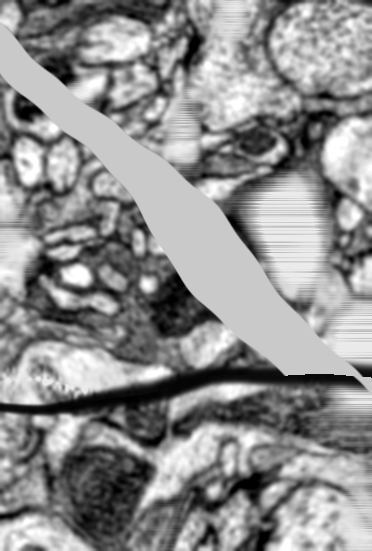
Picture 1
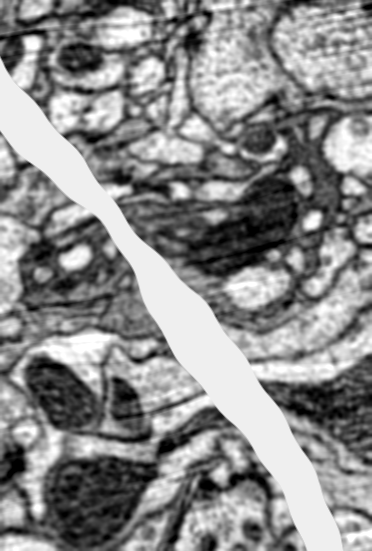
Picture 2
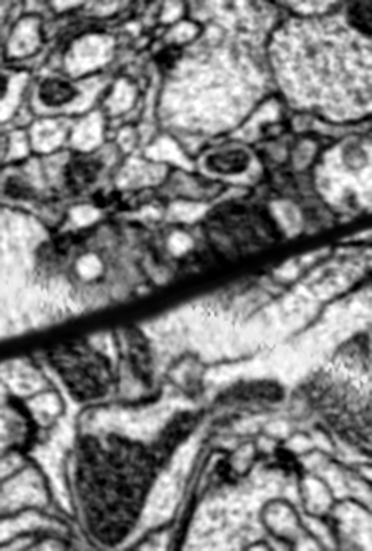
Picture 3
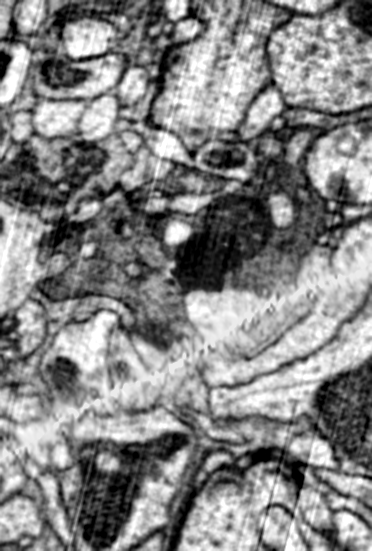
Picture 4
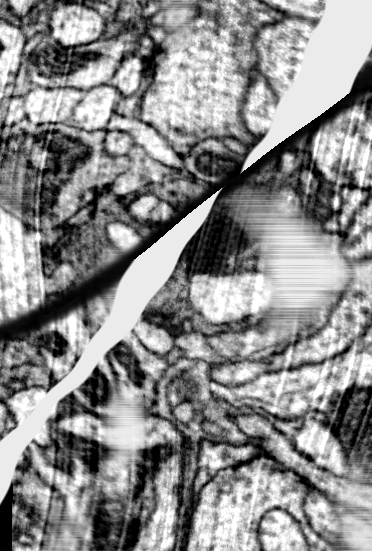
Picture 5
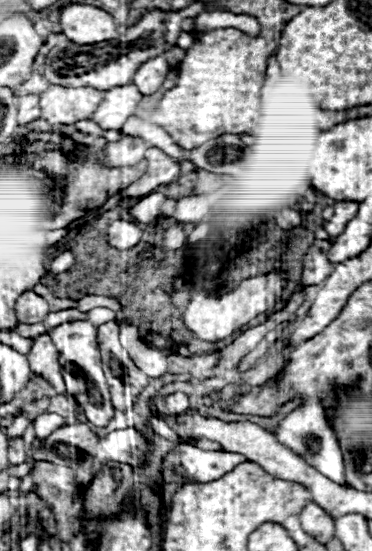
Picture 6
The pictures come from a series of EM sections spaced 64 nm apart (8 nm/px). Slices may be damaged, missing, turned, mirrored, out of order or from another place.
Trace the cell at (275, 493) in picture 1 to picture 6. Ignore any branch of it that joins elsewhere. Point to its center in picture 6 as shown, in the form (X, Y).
(315, 521)

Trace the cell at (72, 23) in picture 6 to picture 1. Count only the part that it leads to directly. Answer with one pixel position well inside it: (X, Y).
(120, 38)

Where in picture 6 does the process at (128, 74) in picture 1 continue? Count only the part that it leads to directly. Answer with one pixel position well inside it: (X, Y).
(151, 75)

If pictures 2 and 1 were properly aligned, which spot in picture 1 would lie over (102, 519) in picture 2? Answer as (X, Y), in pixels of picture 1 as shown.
(110, 516)

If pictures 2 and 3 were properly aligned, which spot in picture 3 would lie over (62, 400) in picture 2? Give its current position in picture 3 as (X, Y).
(78, 371)

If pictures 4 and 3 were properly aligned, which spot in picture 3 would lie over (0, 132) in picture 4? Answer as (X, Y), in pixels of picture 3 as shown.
(0, 142)

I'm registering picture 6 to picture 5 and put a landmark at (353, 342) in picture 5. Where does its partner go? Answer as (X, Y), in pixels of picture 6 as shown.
(326, 326)

